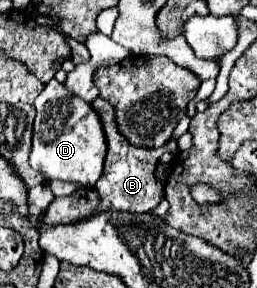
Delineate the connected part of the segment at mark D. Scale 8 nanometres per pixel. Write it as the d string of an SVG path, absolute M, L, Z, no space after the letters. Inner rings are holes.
M50 80L34 102L36 120L32 136L30 164L34 170L42 172L48 180L70 180L84 188L94 186L102 174L106 158L106 136L100 116L94 112L92 104L74 96L68 88Z

